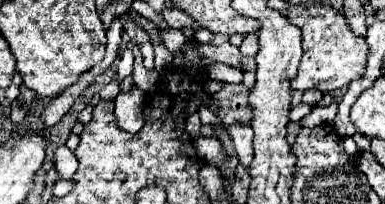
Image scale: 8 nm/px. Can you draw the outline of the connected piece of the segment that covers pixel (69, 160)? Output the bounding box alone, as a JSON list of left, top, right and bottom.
[55,145,77,179]

